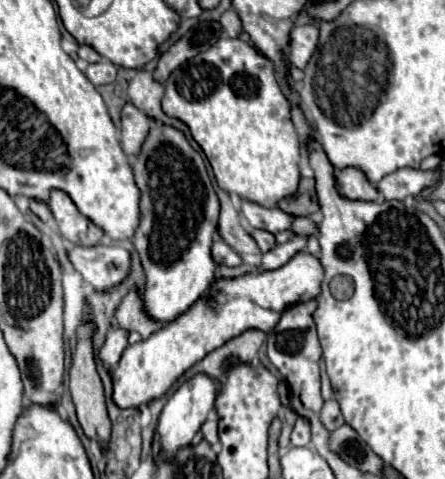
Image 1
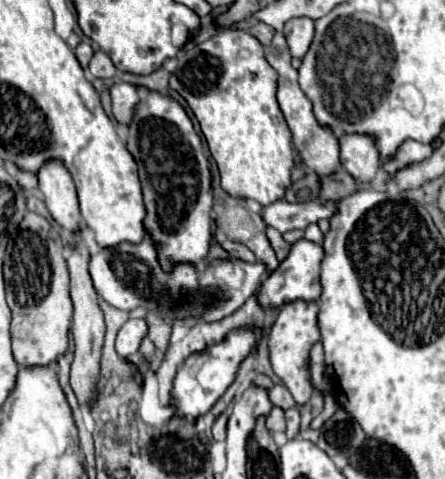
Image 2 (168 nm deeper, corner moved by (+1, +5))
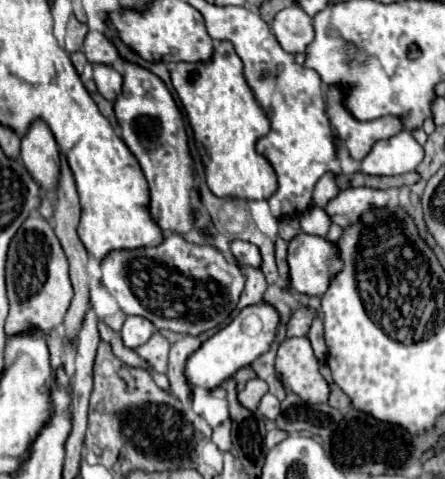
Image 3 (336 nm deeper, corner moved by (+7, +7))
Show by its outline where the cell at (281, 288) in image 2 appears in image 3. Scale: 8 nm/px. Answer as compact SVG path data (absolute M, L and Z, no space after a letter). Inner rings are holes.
M298 233L288 243L288 291L290 293L302 293L302 295L324 295L328 289L328 281L332 279L332 273L340 271L340 259L336 257L334 243L318 237L318 235L306 235Z

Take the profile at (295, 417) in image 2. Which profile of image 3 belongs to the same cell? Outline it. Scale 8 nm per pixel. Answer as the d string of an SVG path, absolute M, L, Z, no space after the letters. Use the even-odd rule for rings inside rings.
M266 395L264 401L262 401L262 405L260 405L260 411L262 411L262 415L266 419L274 421L278 417L278 413L280 413L280 401L274 395Z

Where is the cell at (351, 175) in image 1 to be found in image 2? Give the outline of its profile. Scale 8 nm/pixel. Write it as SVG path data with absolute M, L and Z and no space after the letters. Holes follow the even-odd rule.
M342 135L340 137L340 159L344 169L362 185L372 183L378 163L378 147L370 135Z

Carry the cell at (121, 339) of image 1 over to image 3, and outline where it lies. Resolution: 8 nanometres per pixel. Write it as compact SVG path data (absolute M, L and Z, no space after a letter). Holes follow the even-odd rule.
M128 317L124 321L124 325L122 325L120 337L122 337L122 343L128 349L136 349L142 343L146 343L152 333L154 333L154 325L148 319L144 319L144 317Z

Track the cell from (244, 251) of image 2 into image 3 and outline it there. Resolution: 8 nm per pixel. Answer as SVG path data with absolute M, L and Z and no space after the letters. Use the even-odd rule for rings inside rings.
M232 241L230 243L230 251L232 251L232 255L236 257L236 261L240 265L250 265L250 267L258 267L260 265L260 251L252 243Z

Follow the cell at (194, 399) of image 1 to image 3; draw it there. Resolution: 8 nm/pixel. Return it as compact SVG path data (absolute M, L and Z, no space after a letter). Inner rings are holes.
M260 303L244 307L232 323L222 327L218 333L208 337L188 359L186 359L186 381L190 387L204 387L204 389L216 389L218 385L226 383L238 369L250 365L256 357L266 353L274 341L278 325L278 313L274 307Z

